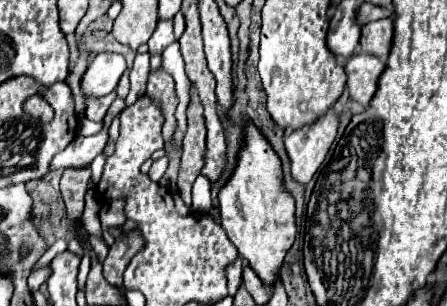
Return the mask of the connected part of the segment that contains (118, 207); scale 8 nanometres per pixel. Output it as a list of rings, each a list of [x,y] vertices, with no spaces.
[[[118,199],[104,206],[100,211],[99,219],[102,226],[103,239],[108,247],[115,242],[108,231],[109,227],[123,225],[127,220],[124,215],[124,205],[124,199]]]

